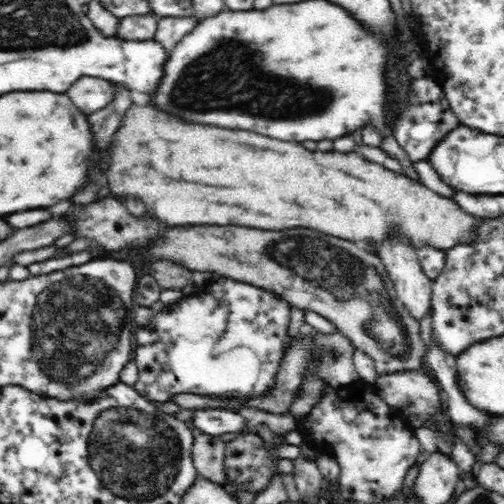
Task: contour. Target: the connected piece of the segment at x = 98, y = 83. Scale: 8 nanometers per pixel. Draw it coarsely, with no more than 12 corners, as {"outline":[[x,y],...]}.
{"outline":[[84,76],[68,96],[84,114],[112,100],[114,84]]}

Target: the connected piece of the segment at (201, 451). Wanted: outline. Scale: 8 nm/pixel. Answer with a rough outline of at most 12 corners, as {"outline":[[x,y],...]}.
{"outline":[[195,433],[191,458],[198,477],[231,486],[226,442]]}

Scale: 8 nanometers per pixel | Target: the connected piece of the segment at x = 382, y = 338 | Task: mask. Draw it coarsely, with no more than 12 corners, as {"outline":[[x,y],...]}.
{"outline":[[168,228],[142,252],[336,325],[379,375],[424,368],[384,262],[310,228]]}

